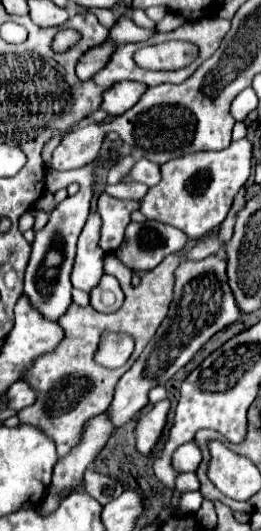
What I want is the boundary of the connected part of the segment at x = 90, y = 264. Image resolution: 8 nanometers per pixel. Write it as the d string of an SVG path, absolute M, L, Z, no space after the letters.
M95 214L89 216L79 242L77 242L77 256L71 270L71 284L83 292L89 292L103 274L103 254L97 240L99 240L101 218Z

